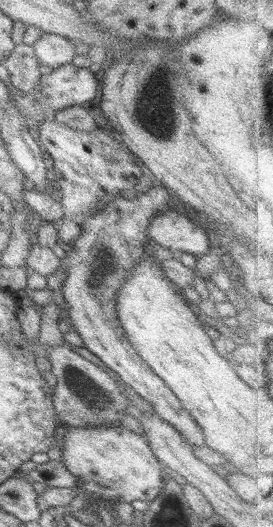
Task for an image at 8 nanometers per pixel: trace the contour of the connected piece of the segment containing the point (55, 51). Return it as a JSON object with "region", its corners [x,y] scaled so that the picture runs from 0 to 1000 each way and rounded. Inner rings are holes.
{"region":[[[154,63],[114,82],[125,108],[147,123],[187,125],[190,131],[275,110],[275,82],[201,65]]]}

